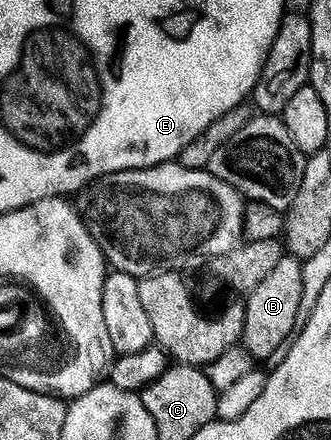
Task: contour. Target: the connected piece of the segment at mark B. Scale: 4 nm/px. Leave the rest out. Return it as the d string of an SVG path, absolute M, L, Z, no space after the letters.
M284 253L281 261L277 261L276 267L261 281L261 285L246 292L247 304L244 305L244 315L241 316L243 325L241 346L249 352L252 360L269 358L275 350L278 352L292 338L297 327L297 308L301 305L302 268L300 260Z

